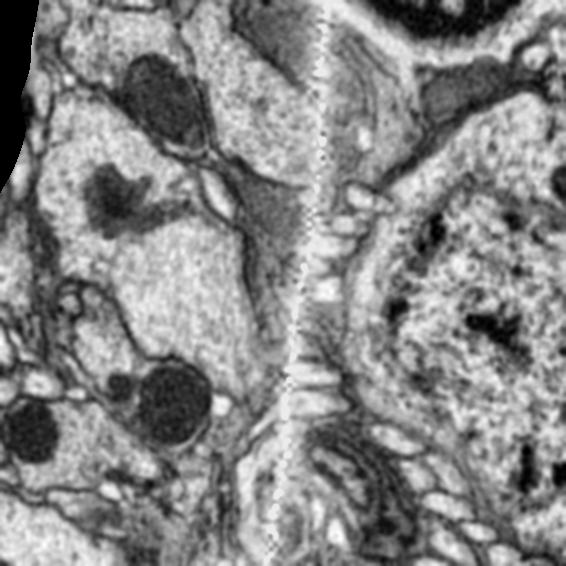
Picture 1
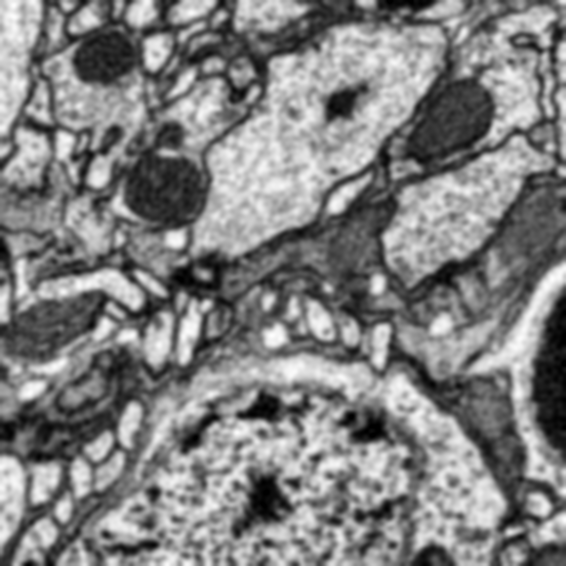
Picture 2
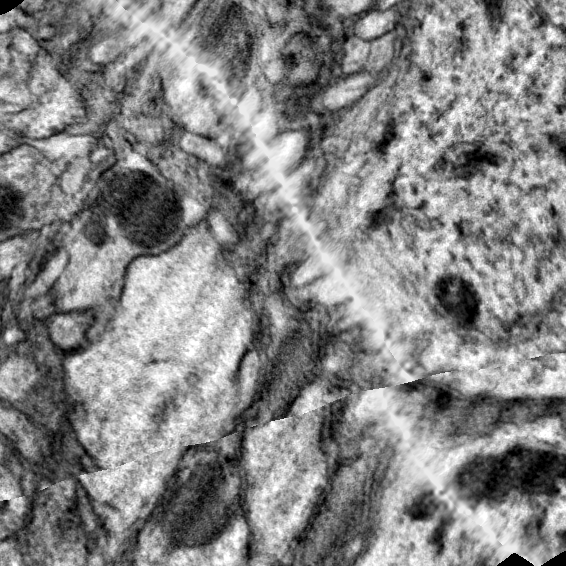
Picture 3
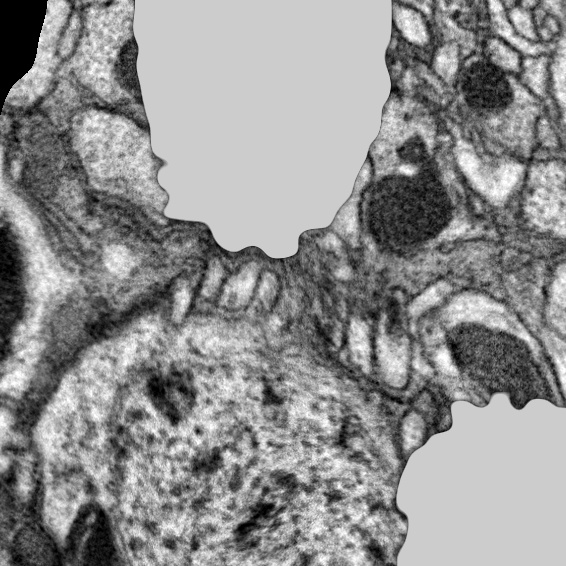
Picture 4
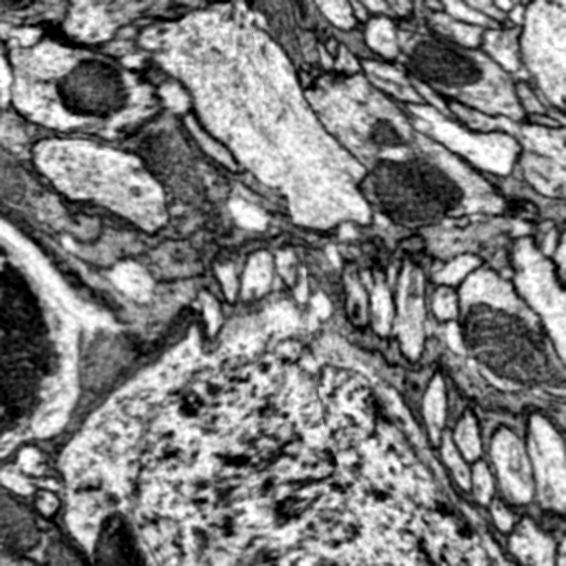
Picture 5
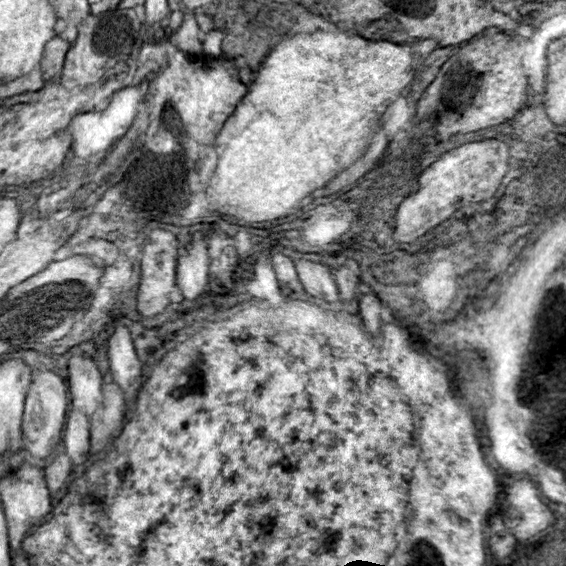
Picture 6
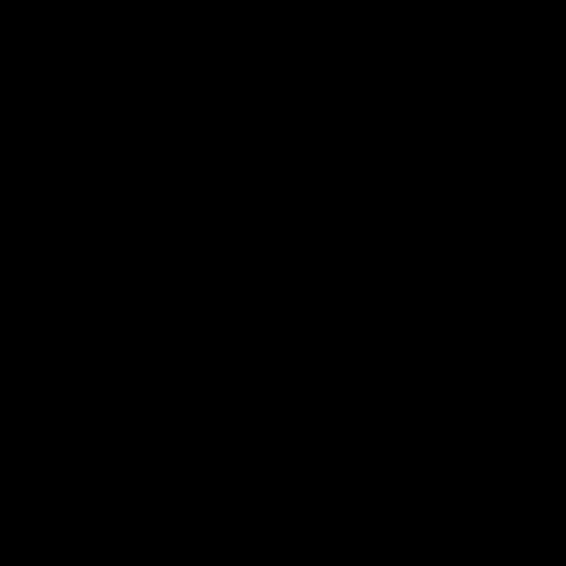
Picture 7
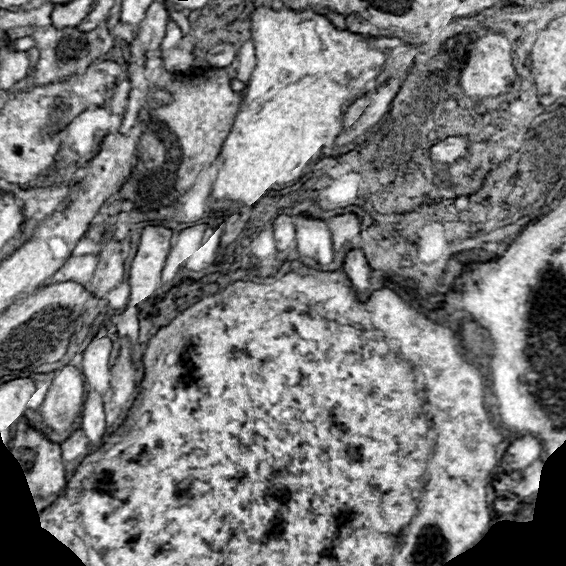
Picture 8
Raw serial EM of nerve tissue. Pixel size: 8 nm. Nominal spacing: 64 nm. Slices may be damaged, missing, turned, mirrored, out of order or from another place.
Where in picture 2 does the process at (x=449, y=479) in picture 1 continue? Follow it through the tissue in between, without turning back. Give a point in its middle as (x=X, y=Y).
(x=111, y=471)

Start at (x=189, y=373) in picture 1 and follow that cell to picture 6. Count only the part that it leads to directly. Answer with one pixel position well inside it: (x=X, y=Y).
(x=184, y=105)

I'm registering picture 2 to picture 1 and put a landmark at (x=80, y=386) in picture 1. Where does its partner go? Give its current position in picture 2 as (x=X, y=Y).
(x=162, y=99)

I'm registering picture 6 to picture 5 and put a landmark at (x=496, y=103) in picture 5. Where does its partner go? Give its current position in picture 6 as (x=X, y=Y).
(x=82, y=77)

